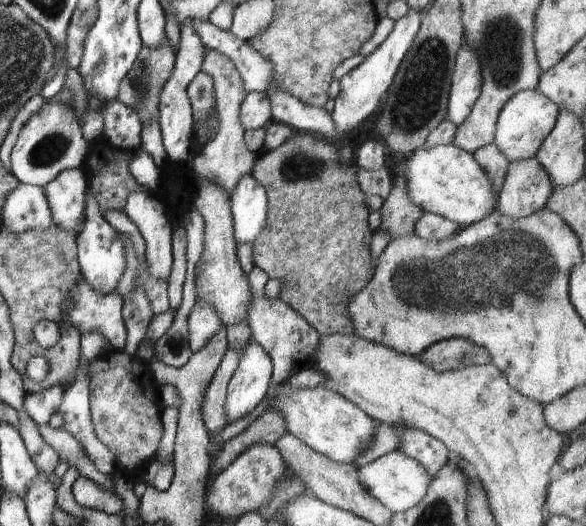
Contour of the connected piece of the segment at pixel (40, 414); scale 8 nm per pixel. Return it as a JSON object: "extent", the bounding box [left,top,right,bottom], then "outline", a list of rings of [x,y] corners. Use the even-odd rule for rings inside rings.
{"extent":[24,387,65,426],"outline":[[[63,387],[45,389],[43,393],[26,393],[24,409],[37,426],[47,425],[51,415],[55,414],[55,411],[61,405],[65,393]]]}

